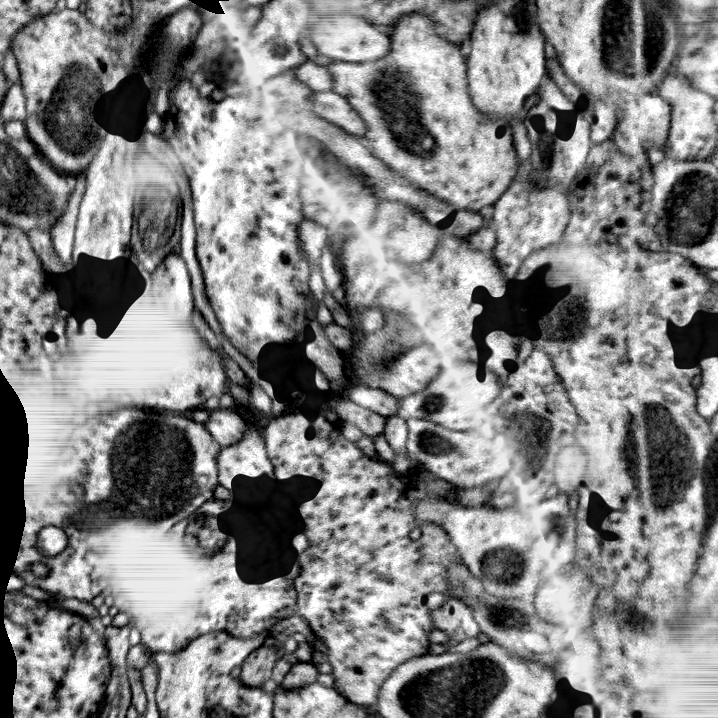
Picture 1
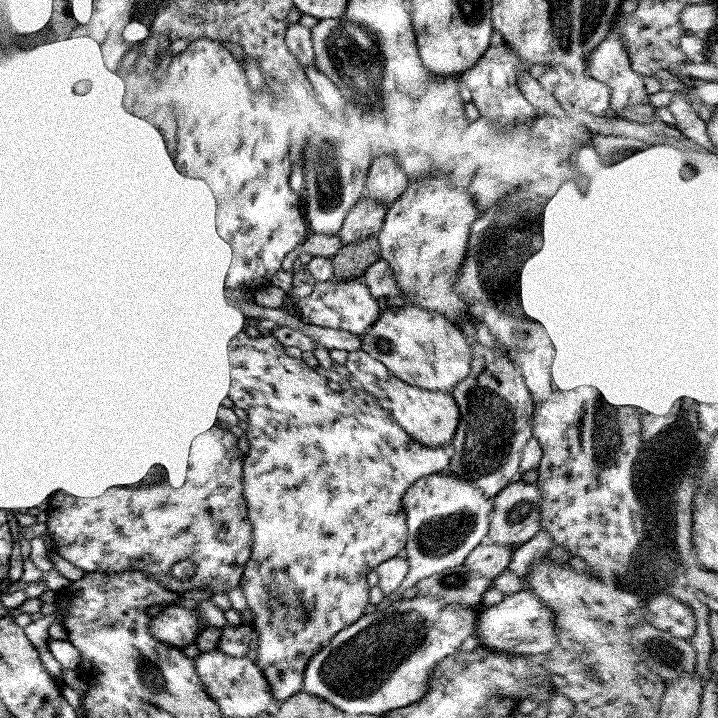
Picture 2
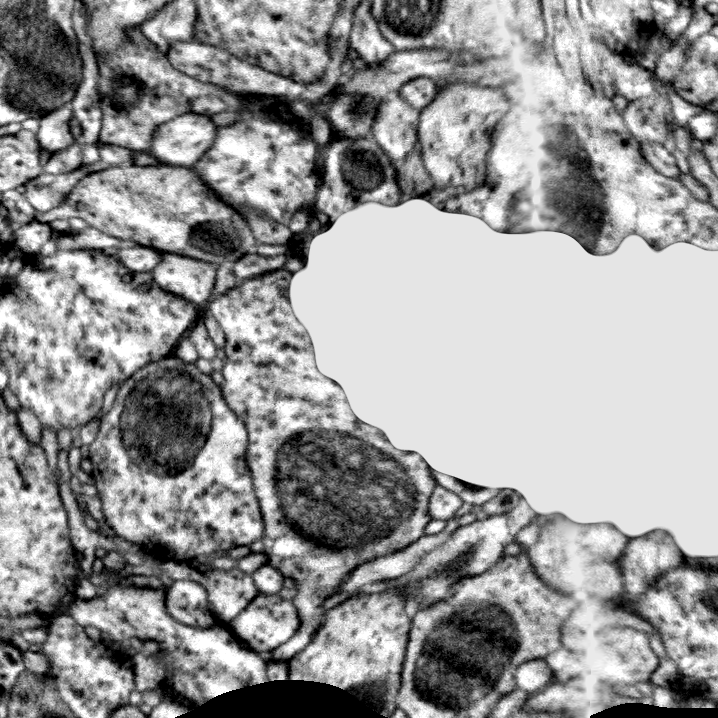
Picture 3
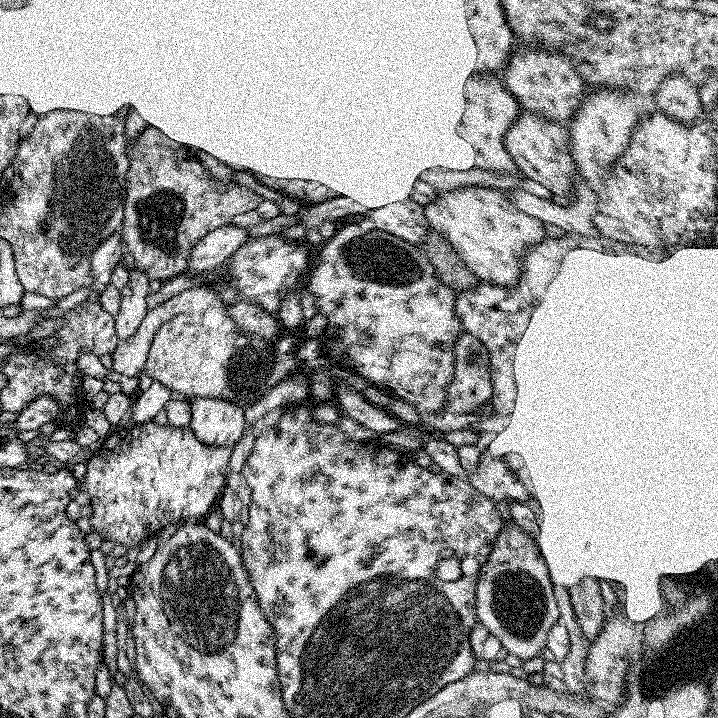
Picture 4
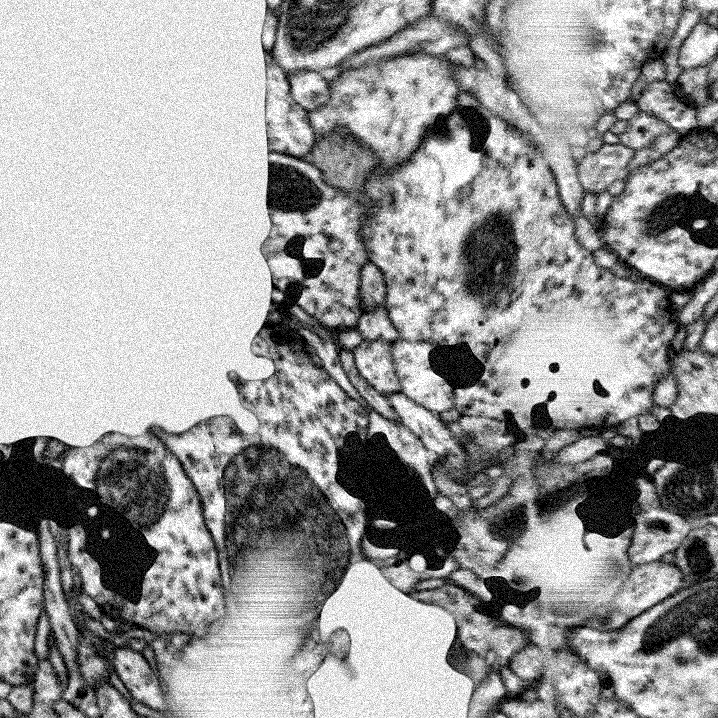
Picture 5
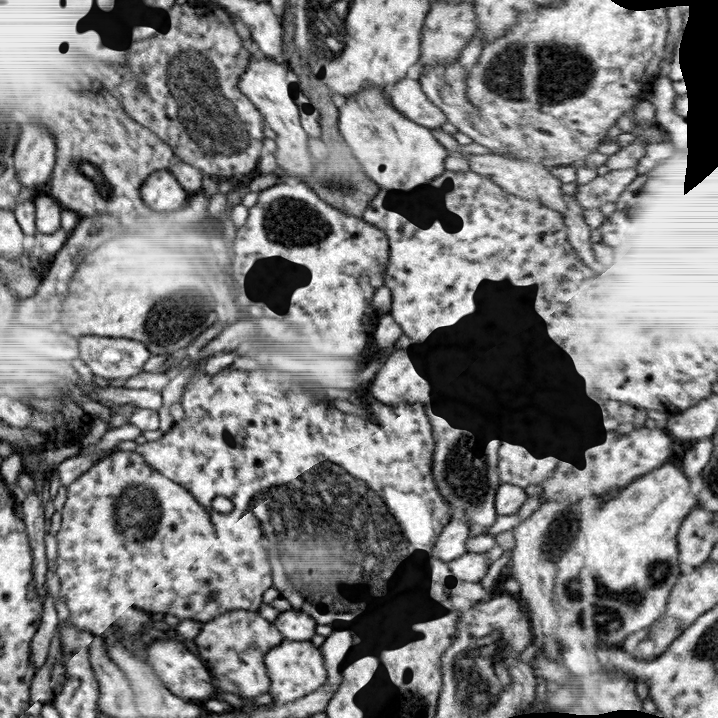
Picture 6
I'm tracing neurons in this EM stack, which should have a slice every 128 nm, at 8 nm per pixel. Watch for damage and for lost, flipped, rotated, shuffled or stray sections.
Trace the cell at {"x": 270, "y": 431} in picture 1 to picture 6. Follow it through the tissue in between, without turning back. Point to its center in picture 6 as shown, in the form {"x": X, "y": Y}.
{"x": 350, "y": 505}

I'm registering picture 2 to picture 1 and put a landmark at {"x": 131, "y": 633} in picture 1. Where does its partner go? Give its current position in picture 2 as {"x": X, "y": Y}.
{"x": 39, "y": 535}

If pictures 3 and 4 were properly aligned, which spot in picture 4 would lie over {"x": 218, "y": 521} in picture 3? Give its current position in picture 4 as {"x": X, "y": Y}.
{"x": 236, "y": 717}

